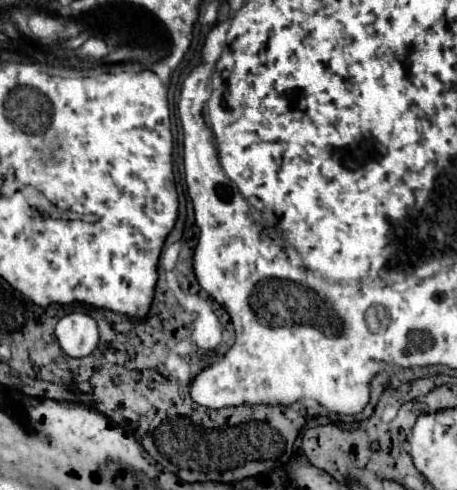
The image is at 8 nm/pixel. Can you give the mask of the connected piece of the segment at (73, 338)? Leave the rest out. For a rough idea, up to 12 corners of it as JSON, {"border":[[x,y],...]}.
{"border":[[83,312],[57,322],[55,336],[71,358],[99,342],[97,322]]}

